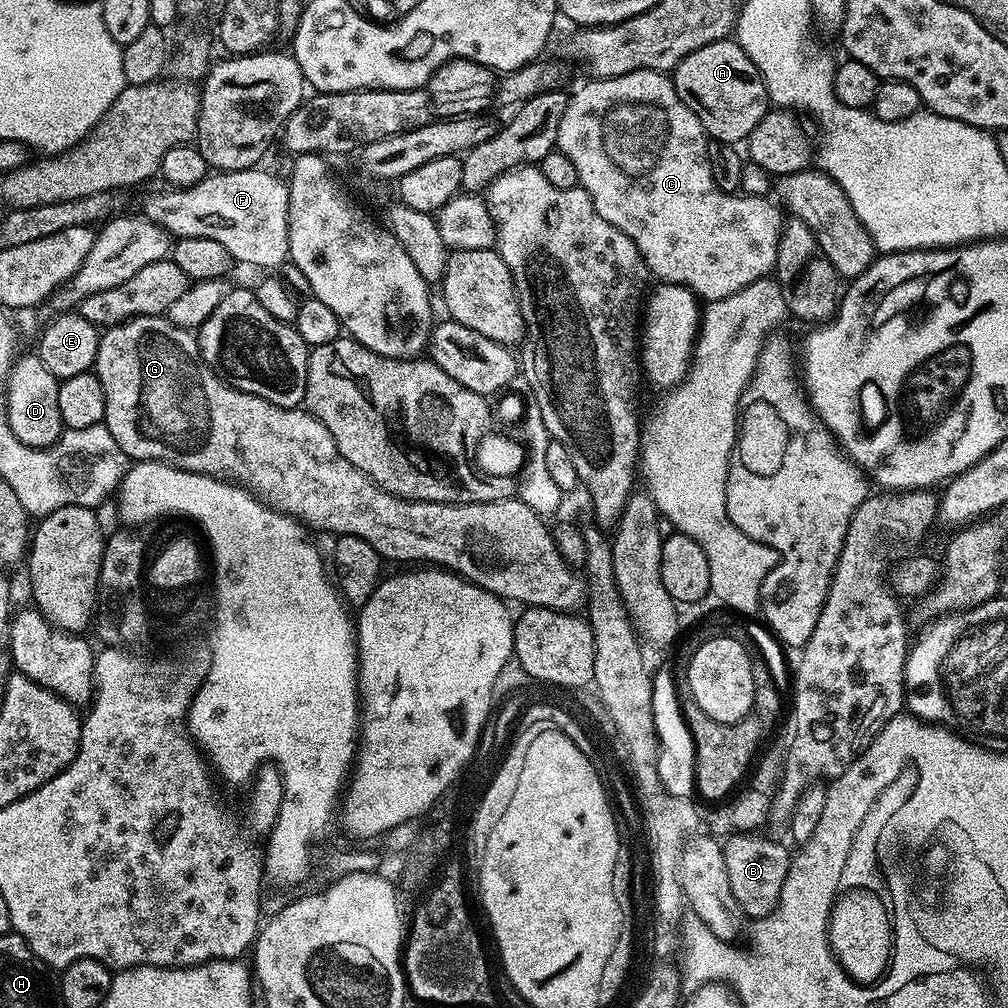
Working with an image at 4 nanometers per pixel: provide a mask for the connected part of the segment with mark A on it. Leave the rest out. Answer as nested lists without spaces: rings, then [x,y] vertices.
[[[732,38],[710,42],[710,46],[694,50],[694,54],[680,60],[670,79],[678,98],[694,110],[704,131],[713,140],[735,146],[747,141],[754,126],[758,126],[758,122],[762,122],[764,115],[770,111],[768,91],[760,71]]]

